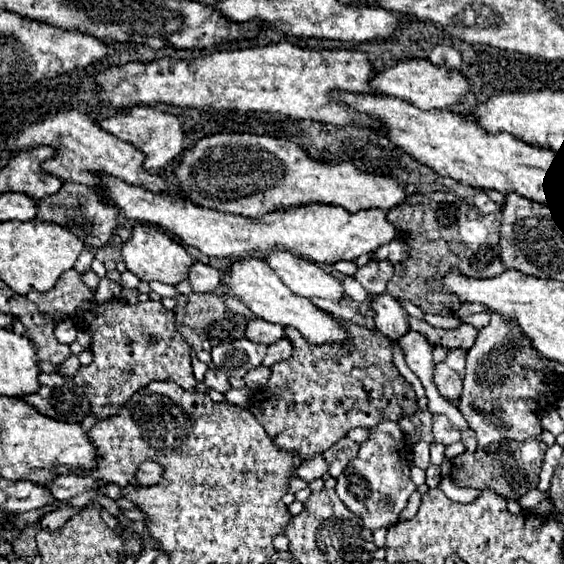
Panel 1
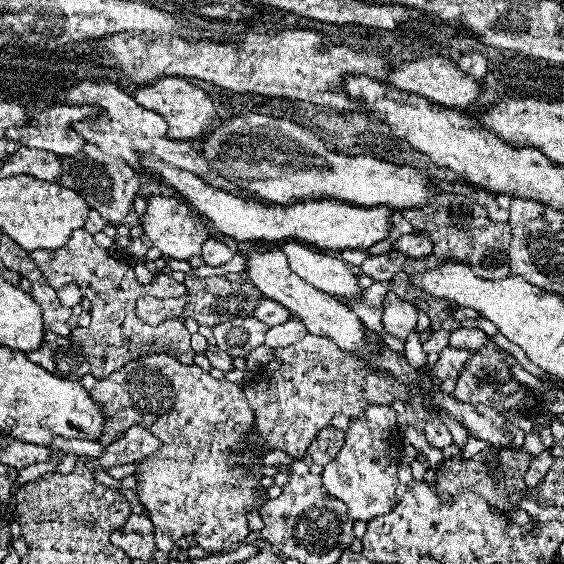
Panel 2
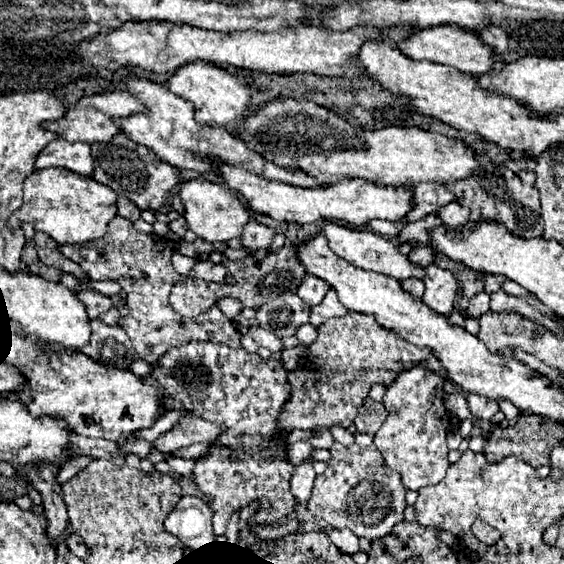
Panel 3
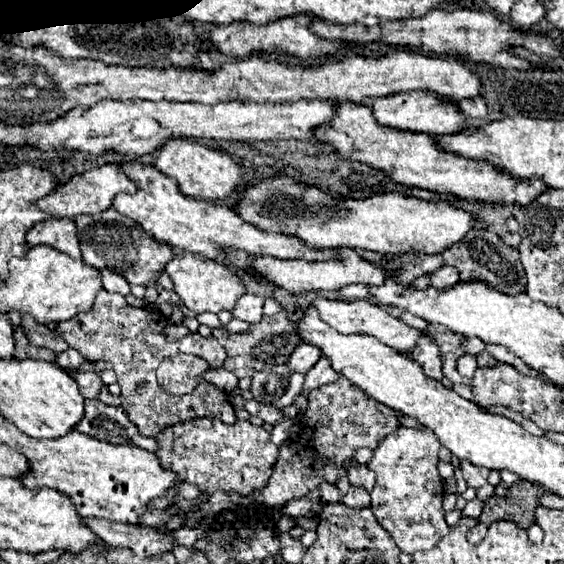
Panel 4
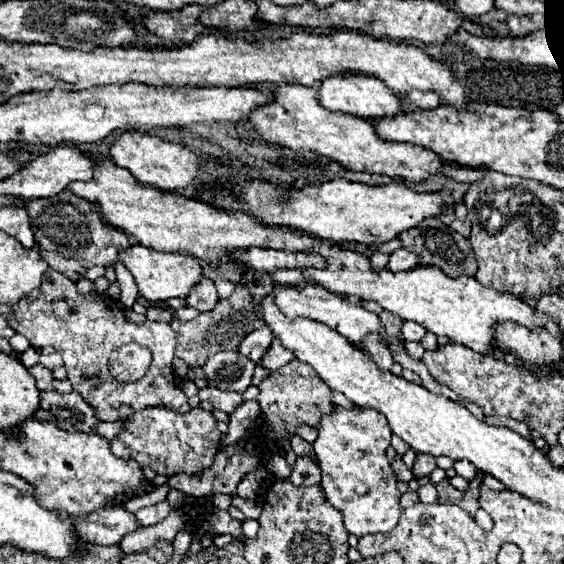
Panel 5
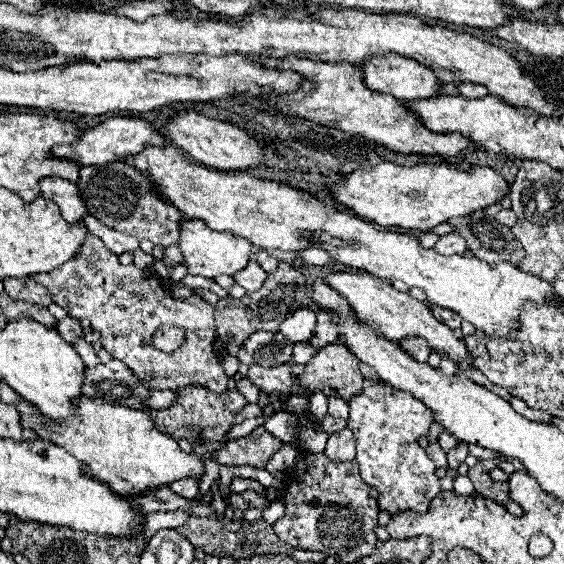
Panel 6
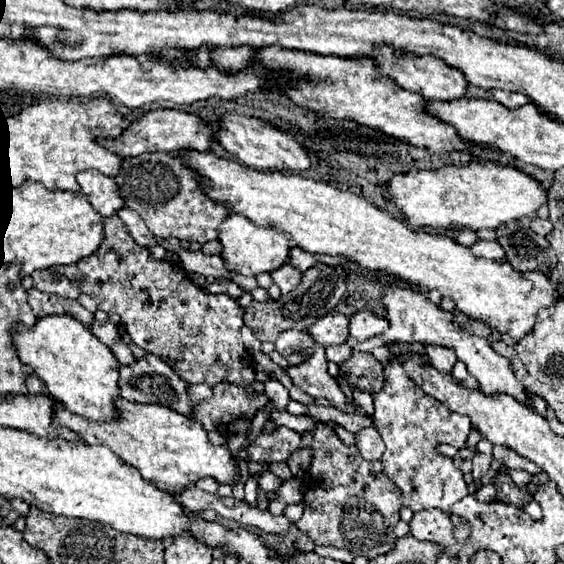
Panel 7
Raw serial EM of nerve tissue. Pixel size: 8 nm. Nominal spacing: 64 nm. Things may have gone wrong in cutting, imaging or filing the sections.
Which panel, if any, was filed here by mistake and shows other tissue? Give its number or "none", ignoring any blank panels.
none

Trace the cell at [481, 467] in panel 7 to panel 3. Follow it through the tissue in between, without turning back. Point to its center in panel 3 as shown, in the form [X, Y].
[483, 409]

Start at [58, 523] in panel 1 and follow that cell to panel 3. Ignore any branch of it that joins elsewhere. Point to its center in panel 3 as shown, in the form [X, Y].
[141, 448]

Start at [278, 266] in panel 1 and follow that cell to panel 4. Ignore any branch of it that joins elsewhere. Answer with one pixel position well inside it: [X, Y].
[348, 318]

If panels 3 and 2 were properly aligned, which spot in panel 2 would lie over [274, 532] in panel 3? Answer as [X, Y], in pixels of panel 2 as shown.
[221, 552]

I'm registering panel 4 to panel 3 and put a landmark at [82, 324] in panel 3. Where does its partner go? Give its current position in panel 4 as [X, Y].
[72, 402]

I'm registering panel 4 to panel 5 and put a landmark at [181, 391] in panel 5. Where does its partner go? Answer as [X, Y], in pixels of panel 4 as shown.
[231, 405]

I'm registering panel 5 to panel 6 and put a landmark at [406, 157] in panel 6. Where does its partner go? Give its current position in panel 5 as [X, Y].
[358, 172]

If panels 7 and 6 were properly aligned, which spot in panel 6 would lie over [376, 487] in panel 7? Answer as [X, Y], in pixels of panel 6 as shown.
[352, 485]

